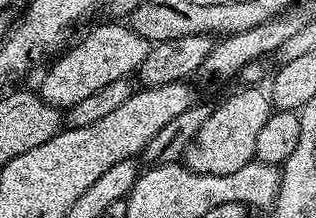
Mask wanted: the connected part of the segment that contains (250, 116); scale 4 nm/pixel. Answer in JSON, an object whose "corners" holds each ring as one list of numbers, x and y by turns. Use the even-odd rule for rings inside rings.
{"corners":[[243,88,231,94,218,107,212,109,209,120,193,136,185,155,185,164,193,172,201,172,209,176,225,176,229,172,237,172,237,168,245,168,245,164,253,161,257,148,257,135,265,125,265,120,273,112,268,91,263,88]]}

